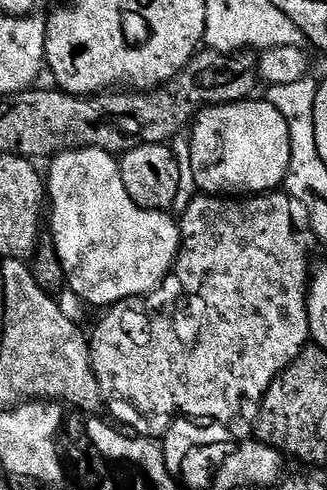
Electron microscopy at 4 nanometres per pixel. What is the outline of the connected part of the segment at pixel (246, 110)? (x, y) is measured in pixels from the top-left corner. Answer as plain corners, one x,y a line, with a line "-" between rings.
258,98
204,107
199,111
189,132
188,171
194,174
194,183
201,194
249,197
277,192
285,184
292,157
288,121
284,121
284,113
280,113
276,105

